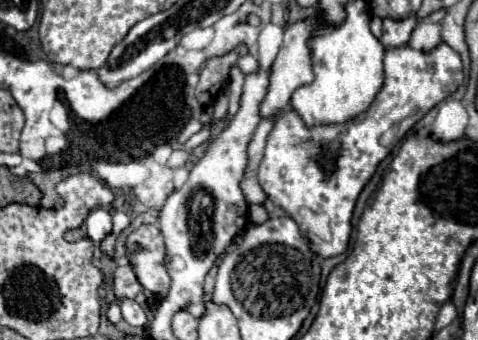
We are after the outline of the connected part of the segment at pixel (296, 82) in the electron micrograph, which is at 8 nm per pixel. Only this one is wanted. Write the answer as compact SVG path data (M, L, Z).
M306 19L306 21L298 21L294 25L288 25L286 31L284 31L284 43L280 47L280 53L278 57L274 59L272 63L272 75L270 75L270 89L268 89L268 95L260 107L260 113L262 117L272 117L272 115L278 115L288 103L290 103L290 97L292 93L300 87L300 85L306 85L314 79L314 73L312 73L312 65L310 65L310 49L306 45L308 37L310 37L310 27L312 27L312 21L314 19Z

